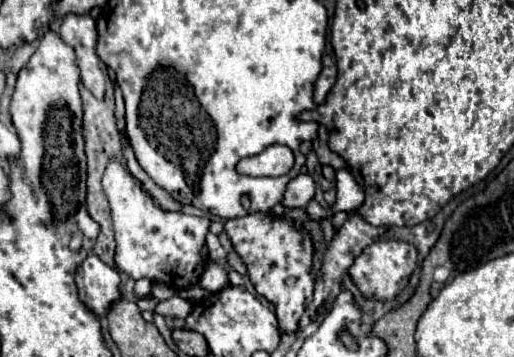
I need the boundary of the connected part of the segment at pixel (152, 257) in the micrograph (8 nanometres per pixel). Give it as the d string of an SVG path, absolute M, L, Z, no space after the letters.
M115 159L109 161L103 175L103 191L109 201L113 231L115 231L115 265L133 279L149 279L163 283L173 291L181 291L199 283L207 259L201 255L205 235L209 233L209 219L185 217L185 213L169 213L155 205L155 201L141 191L129 177L127 169Z

